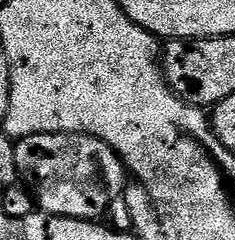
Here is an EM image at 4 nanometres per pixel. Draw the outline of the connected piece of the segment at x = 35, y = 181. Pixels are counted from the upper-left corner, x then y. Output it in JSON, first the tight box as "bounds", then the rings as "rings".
{"bounds":[16,131,126,220],"rings":[[[59,131],[31,135],[19,140],[16,143],[16,174],[32,190],[32,194],[36,197],[37,208],[43,214],[53,217],[99,220],[107,216],[108,206],[121,198],[126,191],[124,160],[118,157],[114,149],[110,149],[110,145],[92,135],[67,135]]]}

